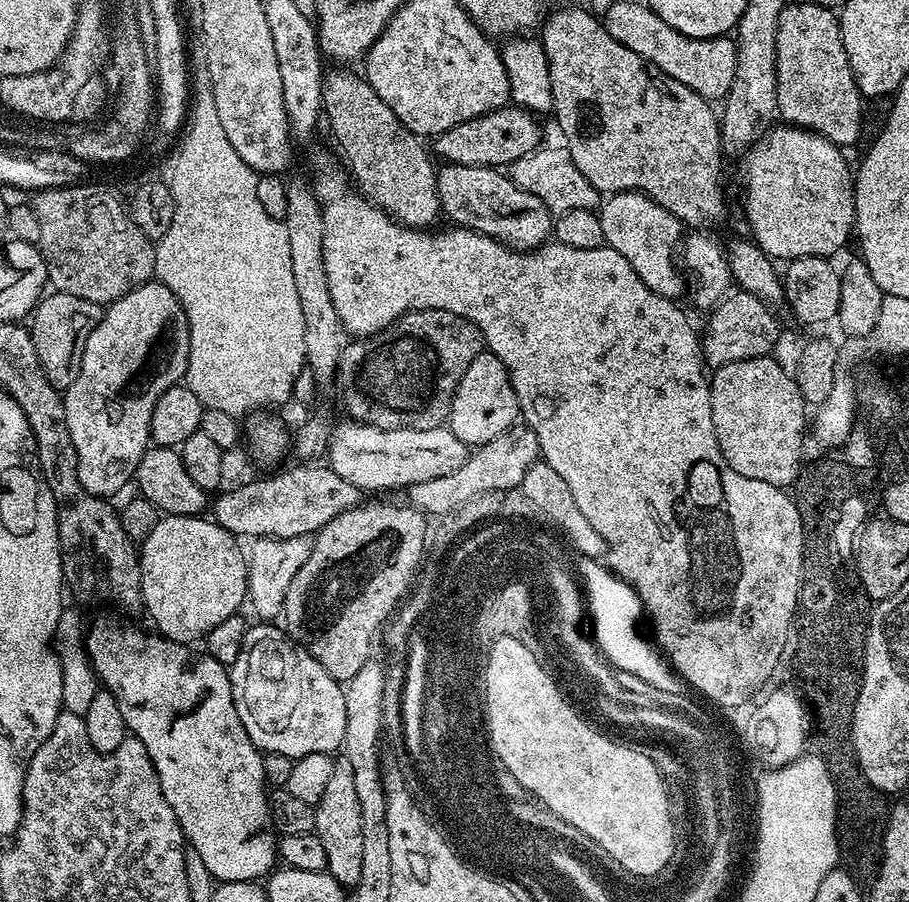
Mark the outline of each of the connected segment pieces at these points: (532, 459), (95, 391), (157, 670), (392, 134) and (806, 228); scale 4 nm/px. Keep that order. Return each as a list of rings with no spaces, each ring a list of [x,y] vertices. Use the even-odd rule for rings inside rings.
[[[517,422],[510,426],[510,430],[498,434],[498,438],[490,438],[490,442],[479,445],[466,463],[458,466],[458,470],[442,474],[442,478],[429,478],[427,482],[412,484],[406,490],[406,500],[429,517],[443,518],[462,506],[462,502],[483,492],[511,493],[519,488],[522,478],[526,478],[526,470],[530,470],[530,466],[537,464],[540,459],[538,434],[534,434],[527,424]]]
[[[149,282],[138,286],[134,290],[130,290],[130,294],[118,298],[113,304],[109,304],[103,309],[98,326],[94,326],[94,330],[90,330],[90,338],[86,338],[86,350],[82,350],[82,366],[78,370],[78,378],[74,378],[74,382],[70,382],[70,386],[63,389],[62,392],[64,409],[66,410],[66,426],[70,429],[70,439],[74,442],[74,450],[78,458],[78,482],[82,482],[82,486],[87,492],[95,496],[112,498],[115,492],[122,491],[135,477],[138,462],[142,462],[144,453],[150,447],[152,415],[158,406],[158,398],[162,398],[162,394],[166,394],[166,390],[177,387],[183,381],[188,365],[189,346],[188,319],[178,302],[178,298],[165,284]]]
[[[100,620],[92,629],[87,629],[84,646],[88,650],[88,657],[99,683],[107,691],[114,694],[114,698],[118,702],[118,710],[122,710],[122,718],[129,733],[135,739],[140,740],[142,746],[146,746],[146,754],[152,760],[154,770],[158,774],[162,794],[166,798],[166,802],[170,802],[170,810],[174,810],[176,820],[184,832],[185,841],[194,850],[198,850],[202,862],[206,862],[206,870],[210,870],[210,874],[217,882],[227,882],[229,880],[259,881],[261,878],[267,877],[277,867],[278,840],[272,827],[270,792],[264,779],[264,756],[254,741],[246,734],[246,726],[242,726],[242,718],[238,718],[238,710],[234,710],[228,668],[218,663],[213,656],[207,654],[199,656],[198,653],[192,652],[196,650],[193,650],[187,644],[175,644],[172,640],[166,640],[159,634],[151,635],[147,636],[146,633],[139,632],[136,628],[120,628],[120,624],[116,620]]]
[[[334,68],[334,71],[325,73],[322,83],[322,104],[325,119],[328,118],[330,130],[348,160],[349,173],[360,194],[408,227],[421,230],[433,227],[435,225],[433,223],[442,214],[437,192],[437,167],[435,163],[432,164],[421,137],[412,133],[408,127],[402,126],[394,110],[375,94],[364,77],[359,73],[352,73],[351,69]]]
[[[780,122],[775,126],[769,127],[768,131],[765,132],[747,152],[743,153],[744,174],[742,180],[744,182],[744,216],[748,219],[749,230],[752,231],[752,233],[750,233],[751,239],[766,255],[772,257],[773,261],[787,262],[797,260],[803,256],[831,258],[847,245],[844,243],[846,243],[848,239],[850,241],[853,239],[856,226],[856,186],[854,183],[854,172],[851,167],[848,169],[848,160],[840,152],[843,152],[841,145],[830,142],[824,136],[820,136],[816,132],[811,132],[805,128],[795,127],[787,122]]]

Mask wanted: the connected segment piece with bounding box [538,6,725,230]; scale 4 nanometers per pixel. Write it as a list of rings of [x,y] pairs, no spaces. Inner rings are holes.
[[[587,7],[560,8],[547,13],[542,24],[542,31],[538,39],[544,45],[546,58],[550,62],[550,82],[552,83],[552,112],[556,116],[556,124],[564,131],[563,143],[566,145],[570,158],[574,158],[574,166],[586,174],[586,182],[597,188],[602,194],[613,192],[643,192],[654,202],[658,202],[674,218],[678,218],[681,225],[692,230],[712,230],[715,224],[724,220],[724,160],[722,145],[720,142],[720,116],[711,103],[699,96],[694,90],[682,86],[674,78],[670,78],[658,66],[654,66],[642,54],[634,54],[618,38],[610,38],[610,34],[604,29],[604,21],[599,15],[593,14]]]

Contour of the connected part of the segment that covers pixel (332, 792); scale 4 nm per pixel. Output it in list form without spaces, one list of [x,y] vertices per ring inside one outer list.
[[[340,754],[334,759],[334,774],[322,794],[319,804],[315,805],[315,834],[322,838],[326,849],[328,867],[326,871],[345,886],[355,886],[362,874],[362,814],[358,806],[358,790],[354,790],[354,769],[348,757]]]

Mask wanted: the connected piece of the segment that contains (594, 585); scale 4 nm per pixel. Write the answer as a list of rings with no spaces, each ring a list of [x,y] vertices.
[[[582,557],[580,565],[588,580],[588,585],[593,592],[590,599],[586,601],[587,611],[592,611],[592,628],[596,632],[594,640],[598,645],[599,651],[604,653],[610,646],[616,646],[616,661],[632,662],[632,666],[638,666],[638,674],[635,677],[637,681],[642,678],[652,680],[652,670],[664,670],[668,661],[658,651],[655,643],[646,641],[640,637],[640,632],[636,629],[636,623],[642,620],[642,609],[638,594],[625,580],[619,580],[609,568],[607,568],[599,559],[591,560]]]

